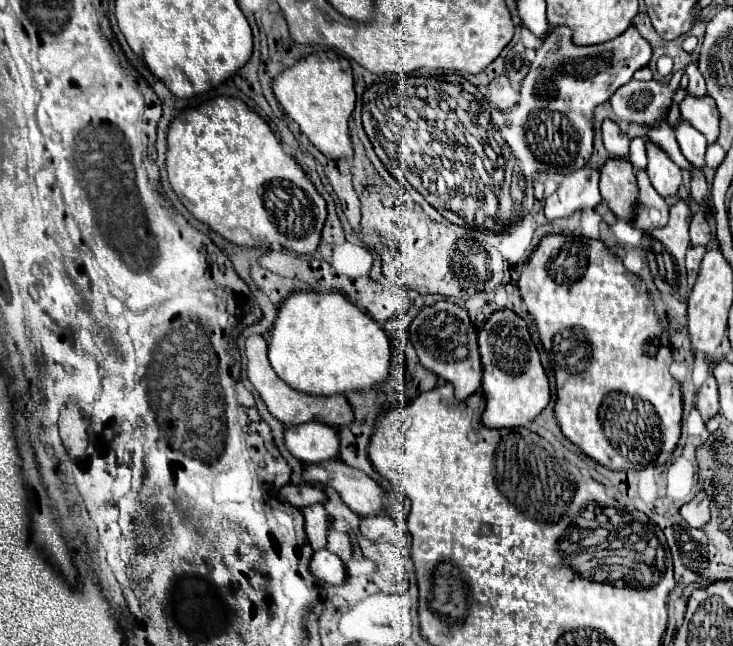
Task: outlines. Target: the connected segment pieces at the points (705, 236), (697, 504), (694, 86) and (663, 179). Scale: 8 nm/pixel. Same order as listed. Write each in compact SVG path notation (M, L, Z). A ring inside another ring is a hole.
M695 213L691 219L691 245L707 245L711 239L711 223L703 213Z
M699 491L689 503L685 503L681 507L681 515L685 517L685 521L691 527L703 527L705 523L709 523L711 511L709 511L709 497L707 497L707 493Z
M691 63L691 65L687 67L687 75L689 75L687 93L693 95L693 97L705 97L705 95L707 95L707 91L705 91L705 79L703 79L703 75L699 73L699 69L697 69L695 63Z
M647 141L647 159L647 173L655 191L663 197L673 197L681 185L681 169L661 147L651 141Z

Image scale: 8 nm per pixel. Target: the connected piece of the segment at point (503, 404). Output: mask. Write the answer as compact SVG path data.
M511 309L495 311L479 331L479 351L483 363L483 395L487 401L481 417L483 425L487 429L531 425L551 401L551 391L525 321Z

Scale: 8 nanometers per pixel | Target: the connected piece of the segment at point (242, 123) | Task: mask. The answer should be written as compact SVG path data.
M220 96L196 108L181 111L169 123L169 129L167 129L167 147L169 147L167 149L167 173L169 173L171 189L181 199L181 203L189 209L189 213L195 219L199 219L201 223L209 225L209 229L213 229L215 233L219 233L227 241L231 241L235 245L241 245L241 247L255 247L257 249L257 247L269 247L271 243L279 243L281 247L291 249L291 251L301 253L301 255L311 255L317 249L317 245L321 241L321 229L323 229L323 223L325 223L325 217L327 217L325 199L317 193L317 189L313 187L313 183L309 181L309 177L303 173L303 169L297 165L297 161L283 151L281 143L277 141L277 137L273 135L273 131L269 129L269 125L255 111L251 111L241 99Z

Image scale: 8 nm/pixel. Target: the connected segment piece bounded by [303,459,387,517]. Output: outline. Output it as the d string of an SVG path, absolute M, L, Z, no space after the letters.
M339 459L307 465L303 471L303 479L307 483L333 487L347 503L347 507L359 517L379 515L383 513L383 507L387 503L387 493L383 491L383 487L379 487L359 469L353 469Z

